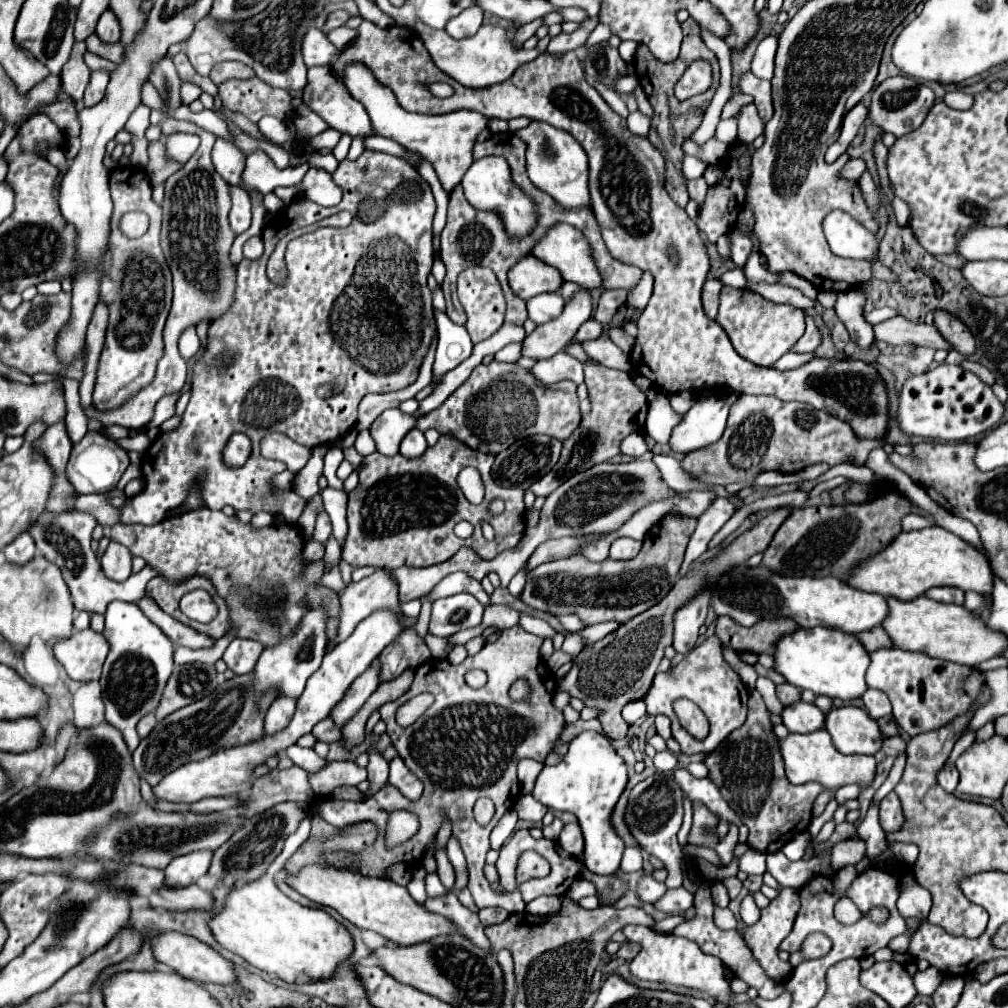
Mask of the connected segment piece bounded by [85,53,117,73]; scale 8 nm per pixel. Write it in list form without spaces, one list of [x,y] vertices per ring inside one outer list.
[[[87,53],[85,55],[85,63],[89,65],[89,69],[91,71],[99,71],[99,69],[105,69],[105,71],[113,71],[117,65],[115,63],[111,63],[111,61],[107,61],[107,59],[101,59],[99,55],[93,55],[93,53]]]

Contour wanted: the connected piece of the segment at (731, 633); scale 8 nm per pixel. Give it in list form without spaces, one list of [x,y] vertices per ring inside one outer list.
[[[719,617],[715,623],[715,635],[723,647],[731,647],[735,653],[773,653],[775,641],[797,629],[793,619],[781,617],[773,621],[757,621],[753,627],[741,627],[729,617]]]

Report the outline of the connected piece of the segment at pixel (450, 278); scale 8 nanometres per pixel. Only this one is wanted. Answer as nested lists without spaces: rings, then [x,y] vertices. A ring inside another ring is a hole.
[[[461,184],[457,185],[451,195],[449,195],[449,211],[447,211],[447,225],[441,231],[441,249],[439,255],[445,263],[447,275],[441,283],[441,289],[445,293],[445,301],[447,301],[447,315],[453,323],[457,325],[465,325],[465,311],[457,299],[457,275],[467,267],[467,265],[483,265],[493,269],[493,273],[497,275],[505,301],[507,301],[507,311],[505,311],[505,321],[507,323],[517,323],[523,325],[527,319],[527,309],[525,309],[525,301],[519,299],[509,283],[507,283],[507,271],[525,255],[529,255],[529,243],[535,243],[535,237],[521,237],[521,241],[509,241],[509,233],[505,233],[505,227],[501,225],[501,217],[497,217],[497,213],[485,213],[479,209],[473,209],[469,205],[469,201],[464,196]]]

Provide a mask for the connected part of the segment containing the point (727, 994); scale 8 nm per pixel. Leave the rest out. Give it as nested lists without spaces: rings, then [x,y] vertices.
[[[625,927],[623,935],[629,941],[637,941],[643,945],[641,953],[629,963],[629,971],[633,977],[637,977],[641,981],[669,983],[669,985],[697,989],[697,991],[709,995],[715,1003],[723,1003],[723,1005],[731,1003],[733,991],[729,987],[729,981],[725,979],[725,975],[721,971],[721,961],[717,957],[705,955],[693,941],[681,939],[673,933],[657,935],[649,927]]]

